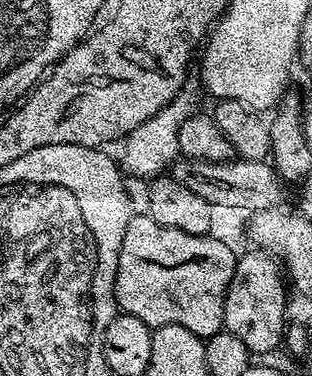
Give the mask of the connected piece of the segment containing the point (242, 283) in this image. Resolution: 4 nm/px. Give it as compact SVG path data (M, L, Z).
M251 250L237 258L234 277L228 286L224 302L223 330L234 333L234 337L238 337L242 345L246 345L249 353L256 356L264 355L283 344L286 330L284 318L288 315L288 295L284 292L285 276L276 260L265 251Z

